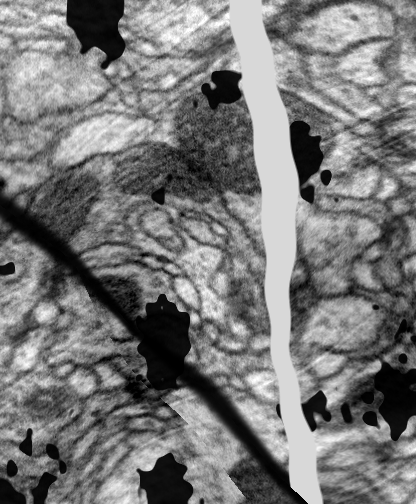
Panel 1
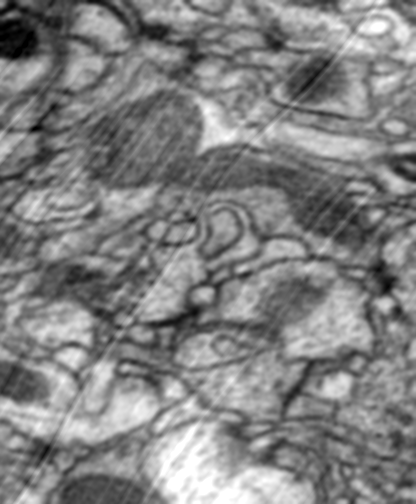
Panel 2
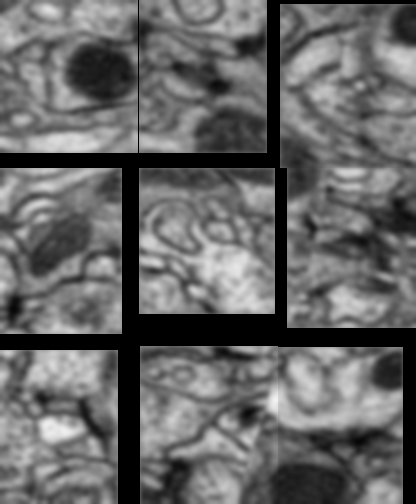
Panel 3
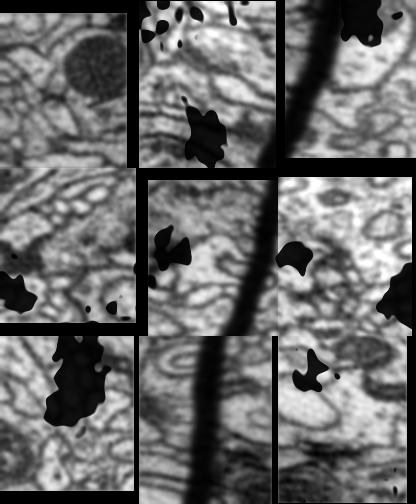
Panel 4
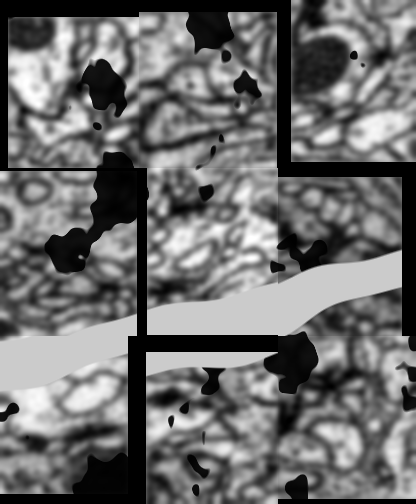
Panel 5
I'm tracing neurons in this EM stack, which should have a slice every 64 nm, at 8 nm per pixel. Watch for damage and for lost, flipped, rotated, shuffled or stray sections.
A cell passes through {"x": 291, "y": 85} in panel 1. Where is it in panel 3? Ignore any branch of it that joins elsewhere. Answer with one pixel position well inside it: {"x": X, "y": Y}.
{"x": 240, "y": 102}

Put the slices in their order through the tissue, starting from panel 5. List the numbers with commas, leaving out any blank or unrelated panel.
5, 4, 3, 2, 1

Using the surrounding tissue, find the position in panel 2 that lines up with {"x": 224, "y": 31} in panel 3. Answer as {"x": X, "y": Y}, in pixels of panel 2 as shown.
{"x": 180, "y": 16}

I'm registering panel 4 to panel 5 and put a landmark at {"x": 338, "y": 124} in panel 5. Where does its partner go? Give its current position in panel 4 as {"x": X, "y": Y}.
{"x": 95, "y": 159}

